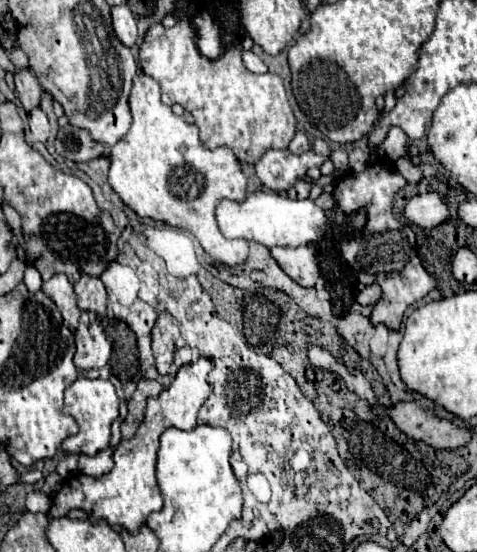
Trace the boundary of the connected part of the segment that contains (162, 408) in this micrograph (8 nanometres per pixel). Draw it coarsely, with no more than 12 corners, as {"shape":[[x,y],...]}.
{"shape":[[213,362],[179,368],[113,452],[109,474],[75,474],[51,516],[71,508],[131,534],[161,510],[155,466],[167,428],[193,430]]}

